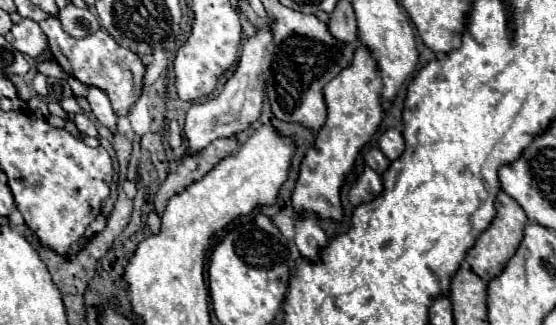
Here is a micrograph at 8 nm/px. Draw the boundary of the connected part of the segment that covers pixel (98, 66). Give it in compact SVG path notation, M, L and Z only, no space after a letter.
M58 18L42 20L40 28L48 36L50 52L54 56L54 60L62 66L62 70L66 70L70 76L74 76L76 80L80 80L86 86L96 86L100 90L106 90L116 116L126 116L130 106L140 98L142 86L144 86L142 80L144 80L146 68L144 68L140 56L134 54L130 48L120 46L106 30L98 30L96 34L92 34L88 38L74 40L62 30Z

